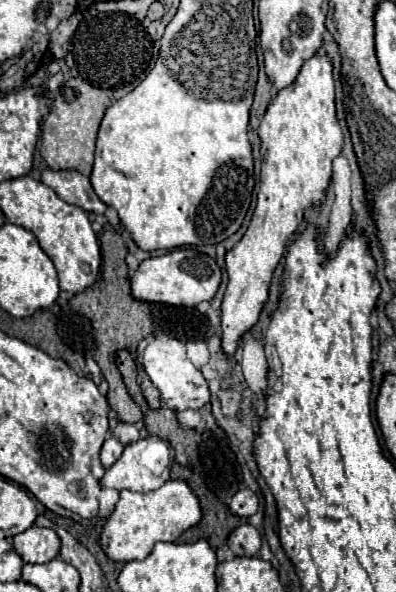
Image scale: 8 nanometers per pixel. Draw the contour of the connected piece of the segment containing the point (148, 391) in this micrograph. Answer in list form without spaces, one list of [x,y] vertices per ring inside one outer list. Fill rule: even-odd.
[[[147,374],[143,376],[143,382],[141,382],[141,390],[143,390],[143,396],[145,396],[145,400],[149,402],[149,406],[151,406],[151,408],[161,408],[159,392],[157,392],[157,388],[151,384],[151,380],[147,378]]]

